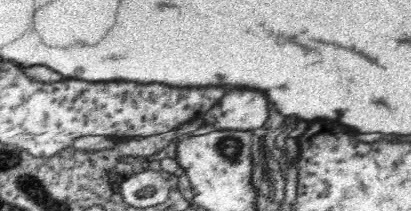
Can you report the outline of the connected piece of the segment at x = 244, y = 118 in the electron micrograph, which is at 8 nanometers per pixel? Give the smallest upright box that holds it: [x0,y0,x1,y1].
[201,89,268,131]

